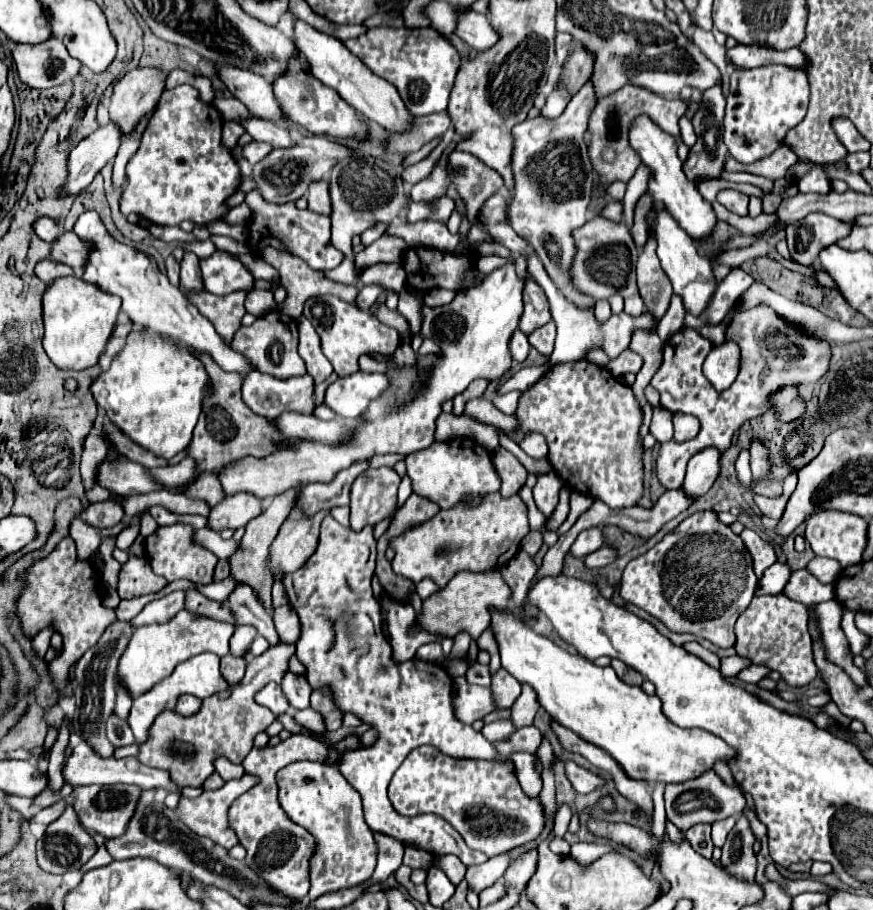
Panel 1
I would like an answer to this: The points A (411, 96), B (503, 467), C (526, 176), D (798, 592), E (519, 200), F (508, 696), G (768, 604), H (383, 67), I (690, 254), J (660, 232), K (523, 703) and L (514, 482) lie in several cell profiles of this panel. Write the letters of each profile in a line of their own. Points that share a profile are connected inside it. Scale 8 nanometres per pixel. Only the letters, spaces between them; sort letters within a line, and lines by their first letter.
A H
B L
C E
D
F
G
I J
K

